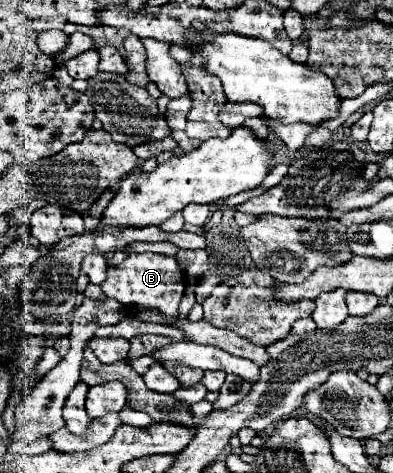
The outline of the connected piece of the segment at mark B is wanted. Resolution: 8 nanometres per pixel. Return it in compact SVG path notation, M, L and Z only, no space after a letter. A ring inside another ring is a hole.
M140 253L128 255L120 265L108 267L108 277L100 285L108 297L116 297L124 307L132 309L158 309L166 317L178 315L180 301L186 289L186 277L178 267L176 257L158 255L158 253Z

